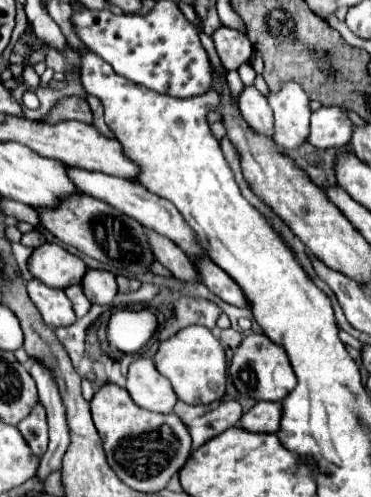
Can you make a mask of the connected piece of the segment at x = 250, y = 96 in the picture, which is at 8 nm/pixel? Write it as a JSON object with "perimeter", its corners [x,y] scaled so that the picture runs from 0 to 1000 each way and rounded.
{"perimeter":[[[660,171],[644,191],[644,219],[660,231],[660,243],[709,272],[736,272],[736,227],[725,223],[720,195],[704,191],[687,175]]]}

